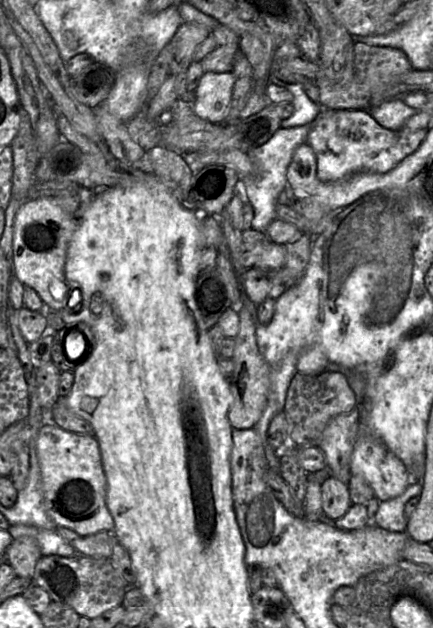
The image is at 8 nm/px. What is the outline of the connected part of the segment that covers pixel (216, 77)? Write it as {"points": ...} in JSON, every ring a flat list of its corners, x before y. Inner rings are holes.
{"points":[[232,71,205,72,196,89,192,105,196,115,211,123,227,120,233,97,235,76]]}

